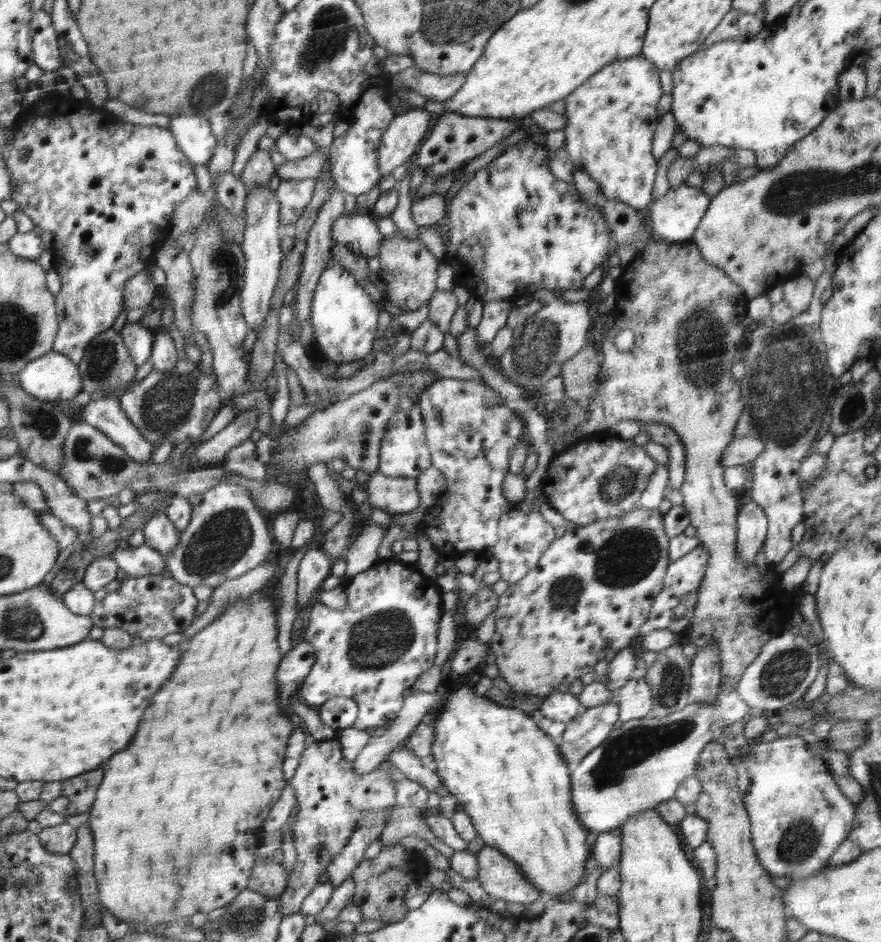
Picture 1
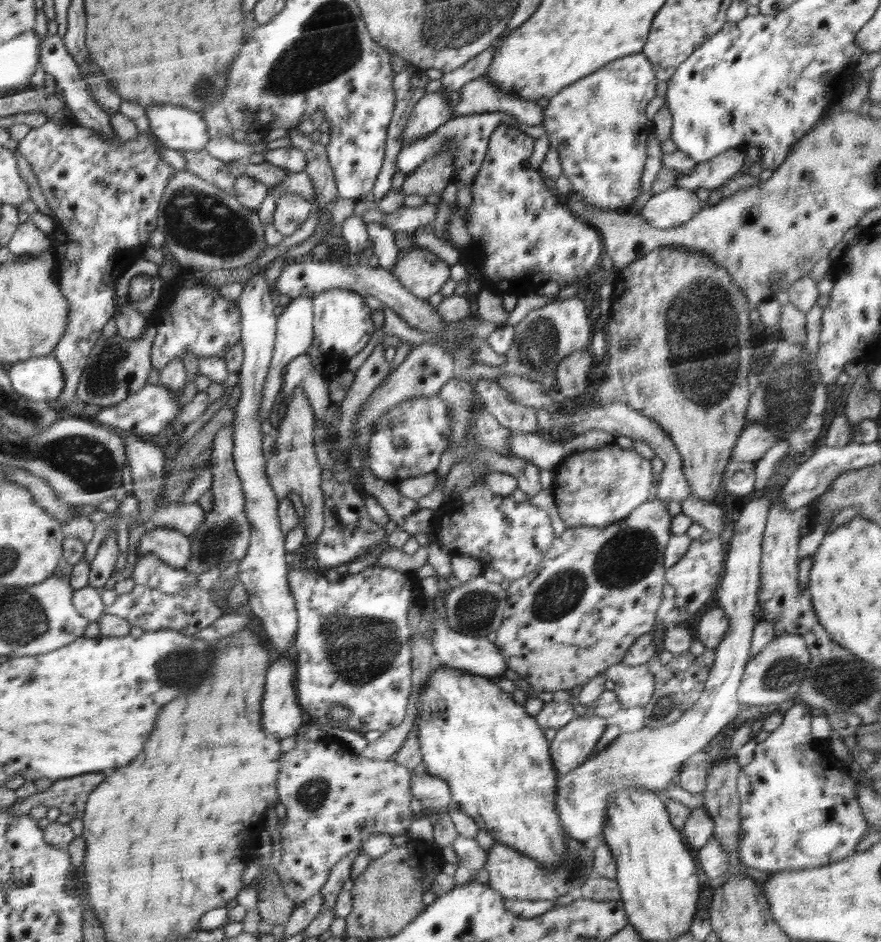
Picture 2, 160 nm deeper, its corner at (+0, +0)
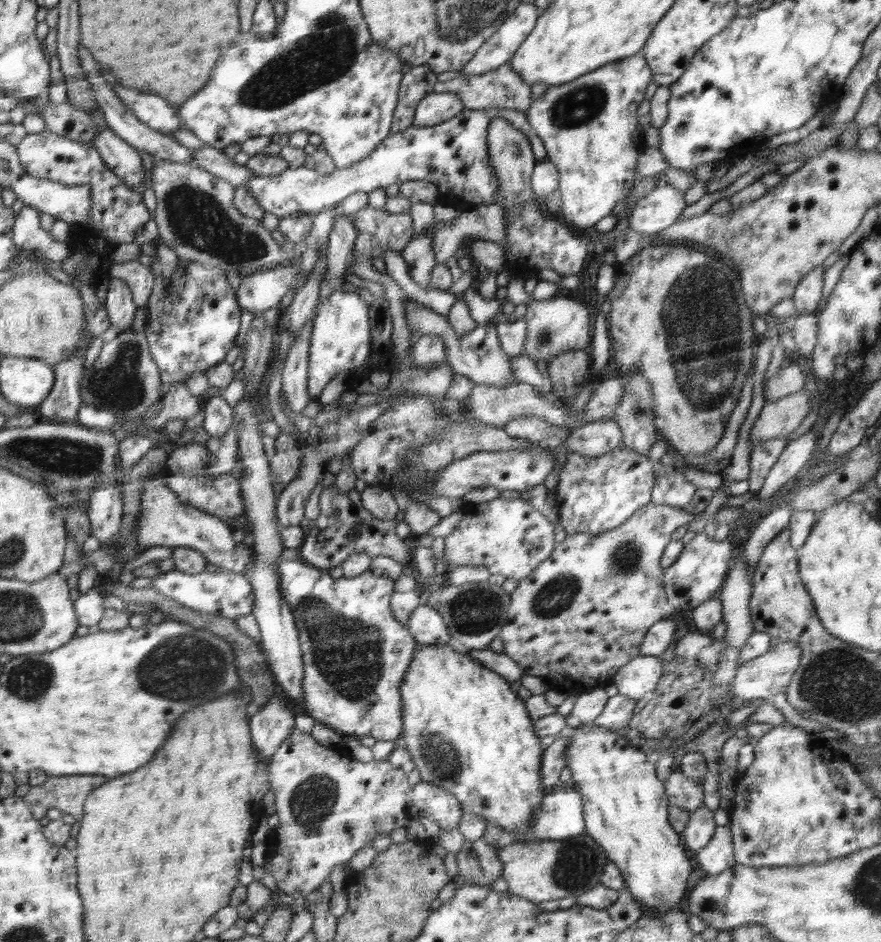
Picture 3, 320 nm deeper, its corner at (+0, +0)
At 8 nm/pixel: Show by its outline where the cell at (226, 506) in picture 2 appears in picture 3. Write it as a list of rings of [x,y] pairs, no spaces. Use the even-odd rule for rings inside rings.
[[[221,394],[205,399],[203,404],[203,430],[212,439],[220,440],[220,438],[224,438],[224,434],[228,434],[230,426],[233,425],[234,408],[228,405]]]

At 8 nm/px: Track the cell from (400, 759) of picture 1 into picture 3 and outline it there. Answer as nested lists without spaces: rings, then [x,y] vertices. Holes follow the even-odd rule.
[[[421,780],[413,787],[411,799],[419,814],[428,816],[440,829],[458,828],[463,815],[461,804],[445,788]]]

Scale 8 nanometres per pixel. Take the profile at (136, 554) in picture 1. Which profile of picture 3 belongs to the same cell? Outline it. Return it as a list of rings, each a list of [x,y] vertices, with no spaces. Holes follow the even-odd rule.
[[[178,570],[161,572],[151,584],[159,593],[171,597],[188,608],[209,613],[210,616],[224,616],[233,618],[250,614],[252,612],[255,596],[252,585],[244,575],[235,574],[231,571],[220,572],[220,574],[205,572],[192,575]]]

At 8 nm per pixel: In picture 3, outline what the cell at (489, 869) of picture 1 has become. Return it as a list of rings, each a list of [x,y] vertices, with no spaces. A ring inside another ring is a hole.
[[[586,831],[562,840],[514,842],[498,848],[497,855],[503,866],[501,876],[508,883],[509,892],[536,904],[584,894],[600,883],[608,861],[604,849]]]

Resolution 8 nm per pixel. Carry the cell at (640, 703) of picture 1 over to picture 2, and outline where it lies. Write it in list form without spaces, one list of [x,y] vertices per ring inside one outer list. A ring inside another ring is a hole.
[[[618,663],[605,672],[607,680],[614,682],[613,691],[617,694],[620,710],[644,707],[655,689],[655,675],[650,673],[648,663],[630,666]]]

